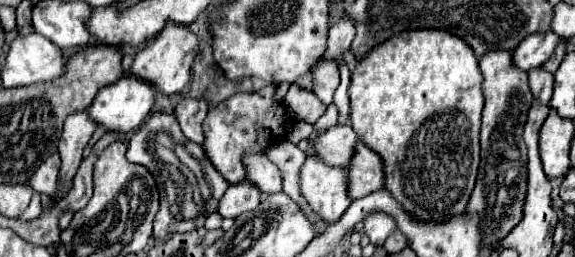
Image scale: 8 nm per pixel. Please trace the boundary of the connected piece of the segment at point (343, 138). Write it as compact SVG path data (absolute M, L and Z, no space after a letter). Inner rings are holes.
M336 125L336 127L322 131L314 139L312 155L322 159L322 163L330 167L344 167L350 161L356 143L358 143L358 135L354 133L350 125L346 127Z

